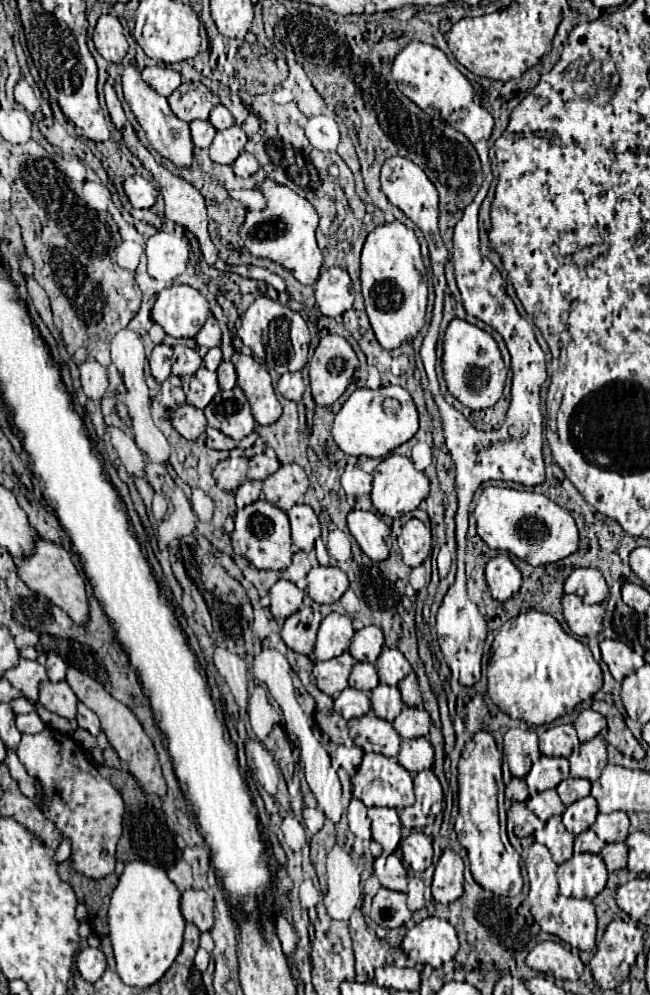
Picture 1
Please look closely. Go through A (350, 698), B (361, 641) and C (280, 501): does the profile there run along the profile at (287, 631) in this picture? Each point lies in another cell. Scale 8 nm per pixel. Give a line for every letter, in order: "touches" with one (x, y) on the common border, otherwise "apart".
A: apart
B: apart
C: apart

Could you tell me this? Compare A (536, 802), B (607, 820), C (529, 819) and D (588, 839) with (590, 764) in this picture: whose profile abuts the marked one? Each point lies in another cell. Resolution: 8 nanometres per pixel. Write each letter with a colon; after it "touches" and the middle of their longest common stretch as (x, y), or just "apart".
A: apart
B: apart
C: apart
D: apart

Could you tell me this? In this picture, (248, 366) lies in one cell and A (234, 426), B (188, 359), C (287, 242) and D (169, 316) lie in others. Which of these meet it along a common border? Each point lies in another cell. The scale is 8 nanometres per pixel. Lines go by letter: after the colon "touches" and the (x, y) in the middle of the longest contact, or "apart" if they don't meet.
A: touches (248, 403)
B: apart
C: apart
D: apart

